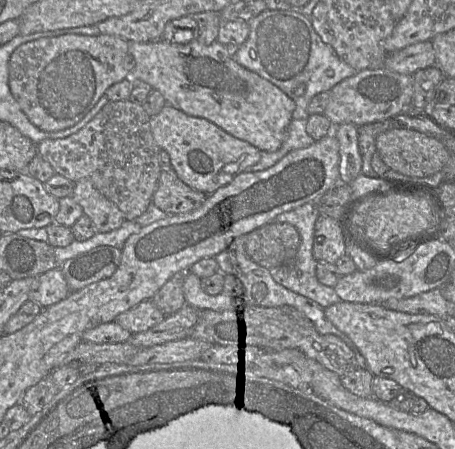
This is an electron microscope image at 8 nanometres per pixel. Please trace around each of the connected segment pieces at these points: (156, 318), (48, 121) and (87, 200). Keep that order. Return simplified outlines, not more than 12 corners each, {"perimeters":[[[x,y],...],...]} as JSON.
{"perimeters":[[[148,299],[115,321],[134,334],[152,328],[165,313]],[[128,41],[21,44],[9,88],[36,127],[76,125],[129,78]],[[91,181],[75,182],[72,198],[98,232],[119,228],[123,212]]]}

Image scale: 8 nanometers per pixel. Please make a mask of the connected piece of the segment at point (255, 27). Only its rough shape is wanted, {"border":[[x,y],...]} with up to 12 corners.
{"border":[[304,7],[265,10],[233,56],[295,102],[287,137],[247,172],[314,143],[316,94],[358,72]]}

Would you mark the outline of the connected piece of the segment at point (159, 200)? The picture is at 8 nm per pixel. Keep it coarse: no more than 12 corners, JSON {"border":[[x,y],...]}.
{"border":[[161,169],[152,201],[167,215],[189,213],[207,195]]}

